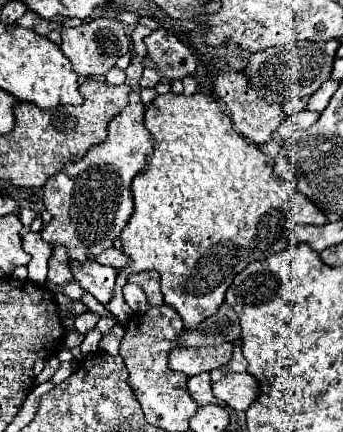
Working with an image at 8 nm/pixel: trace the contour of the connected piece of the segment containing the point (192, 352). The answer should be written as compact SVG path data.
M221 344L211 348L175 348L169 352L169 368L195 376L225 366L233 356L235 344Z

